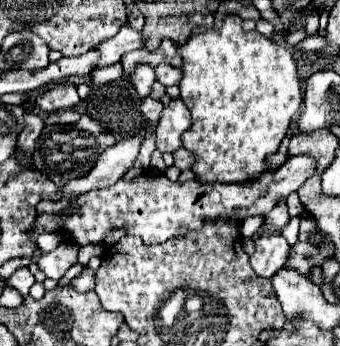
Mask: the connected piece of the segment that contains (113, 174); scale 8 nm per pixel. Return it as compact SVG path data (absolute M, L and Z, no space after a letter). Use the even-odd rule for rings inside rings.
M136 136L136 138L126 138L126 140L120 140L118 144L110 146L108 150L104 150L96 164L92 166L92 170L84 176L78 176L74 180L68 180L64 186L62 186L62 200L58 200L56 204L46 204L46 210L50 212L60 212L62 208L68 208L70 206L70 198L72 194L86 194L90 190L98 190L102 186L112 186L114 182L118 182L126 170L134 164L134 158L137 158L140 150L140 142L142 138ZM128 158L130 158L130 164L128 164Z

